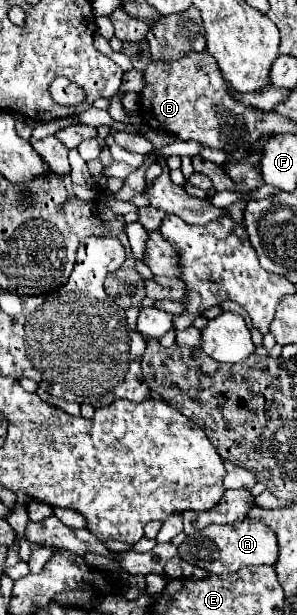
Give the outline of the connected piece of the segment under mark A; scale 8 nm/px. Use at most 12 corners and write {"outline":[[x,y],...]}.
{"outline":[[261,521],[209,525],[181,557],[215,575],[275,565],[277,539]]}

